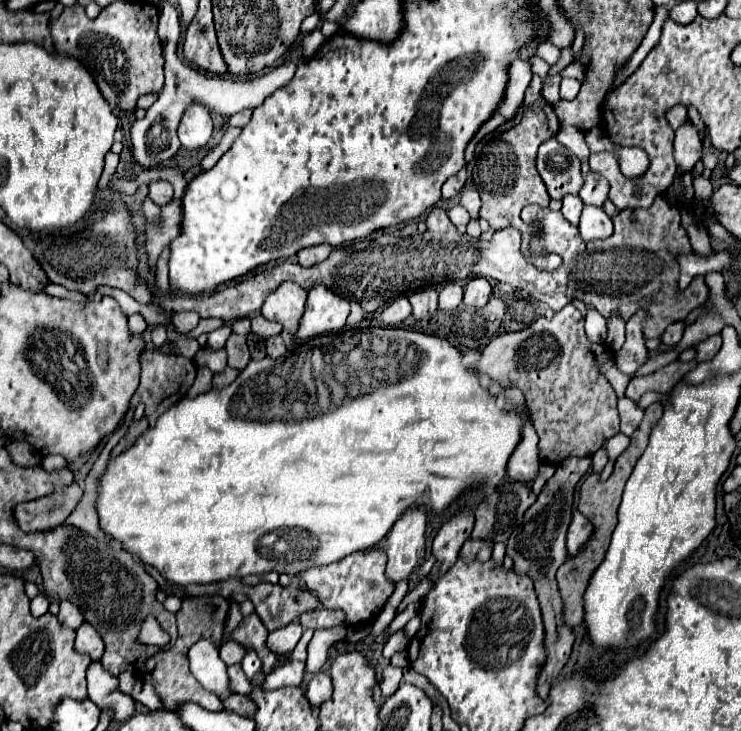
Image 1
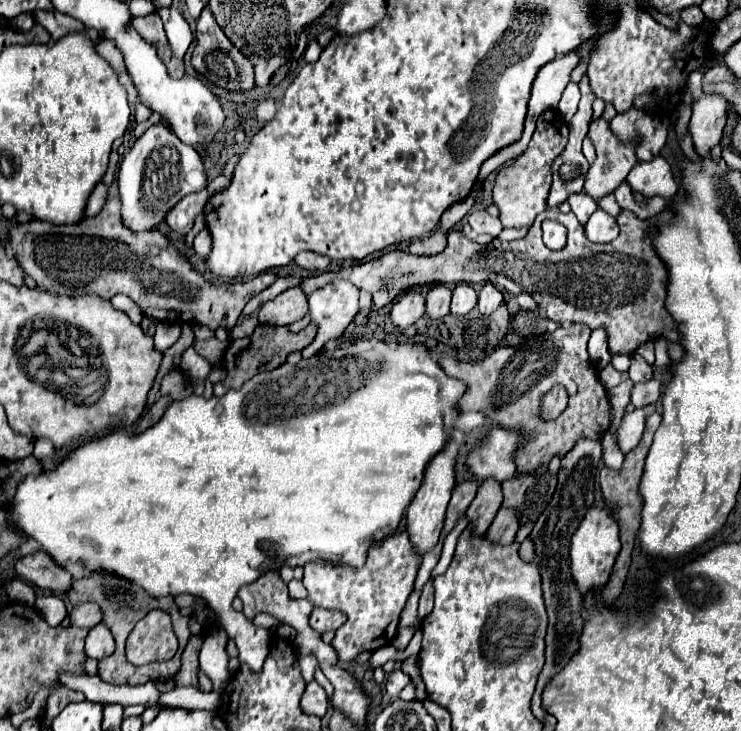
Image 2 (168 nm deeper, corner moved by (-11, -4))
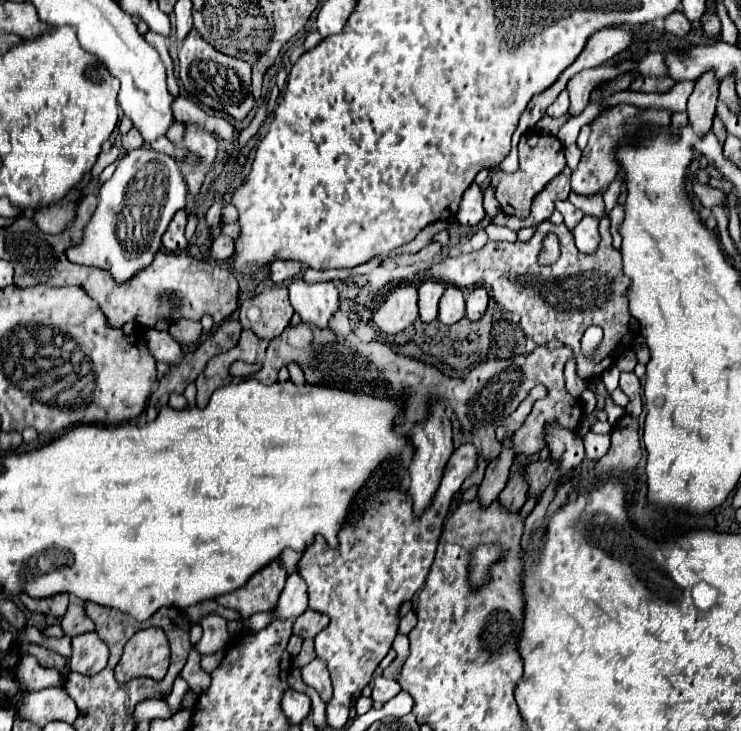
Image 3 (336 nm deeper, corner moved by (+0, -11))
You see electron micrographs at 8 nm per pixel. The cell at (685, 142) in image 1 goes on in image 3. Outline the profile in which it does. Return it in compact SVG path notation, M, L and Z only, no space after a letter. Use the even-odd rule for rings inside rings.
M704 73L688 99L688 119L696 135L704 137L712 129L718 105L718 81L712 73Z

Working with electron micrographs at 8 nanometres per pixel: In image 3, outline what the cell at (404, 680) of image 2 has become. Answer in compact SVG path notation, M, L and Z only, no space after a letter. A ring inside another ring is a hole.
M376 677L374 679L374 689L372 689L372 699L376 703L386 703L390 701L394 695L400 693L400 683L386 679L386 677Z

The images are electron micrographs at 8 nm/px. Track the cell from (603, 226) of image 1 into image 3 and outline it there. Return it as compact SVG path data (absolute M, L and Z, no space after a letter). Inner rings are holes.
M584 217L580 225L572 231L576 239L576 247L582 253L594 253L600 245L600 233L598 233L598 219L596 217Z

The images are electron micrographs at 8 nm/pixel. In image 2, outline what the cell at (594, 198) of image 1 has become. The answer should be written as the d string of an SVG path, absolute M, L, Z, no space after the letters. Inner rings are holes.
M599 118L595 120L591 126L589 126L589 136L597 148L597 158L595 162L589 166L587 174L585 174L585 194L589 194L593 200L601 200L603 196L611 194L621 182L625 182L629 170L637 164L635 162L635 144L637 142L623 142L619 140L611 128L609 128L609 122Z

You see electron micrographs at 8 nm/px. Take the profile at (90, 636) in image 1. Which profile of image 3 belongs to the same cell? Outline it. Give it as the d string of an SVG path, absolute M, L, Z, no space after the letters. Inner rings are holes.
M84 633L72 639L70 669L84 675L94 675L108 663L108 647L96 633Z

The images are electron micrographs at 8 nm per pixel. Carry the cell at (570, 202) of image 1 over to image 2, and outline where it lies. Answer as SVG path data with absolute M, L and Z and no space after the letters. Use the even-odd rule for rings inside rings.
M585 192L571 194L571 196L567 198L567 202L571 204L571 210L573 210L573 214L577 216L577 220L579 220L581 224L587 224L589 216L597 210L597 202L595 202L591 196L587 196Z

